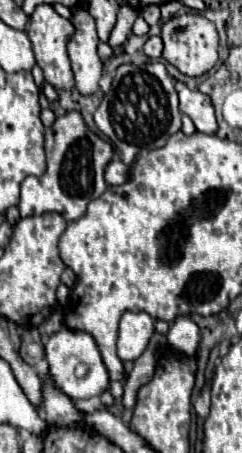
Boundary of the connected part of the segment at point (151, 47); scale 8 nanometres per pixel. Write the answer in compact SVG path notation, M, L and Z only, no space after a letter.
M150 36L144 44L144 52L152 58L152 60L158 60L162 56L162 40L160 36Z

